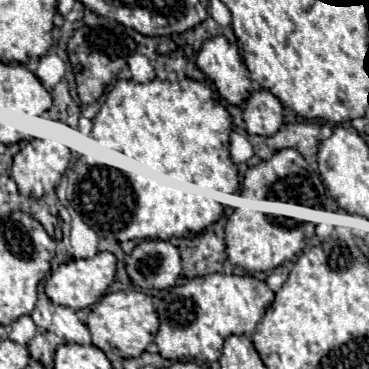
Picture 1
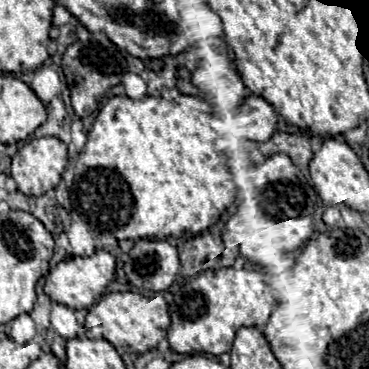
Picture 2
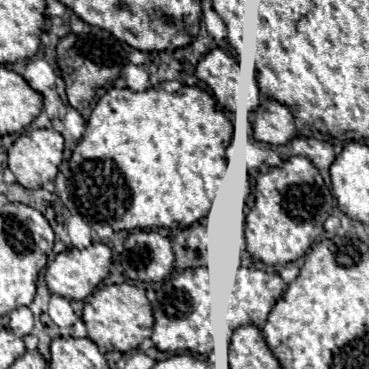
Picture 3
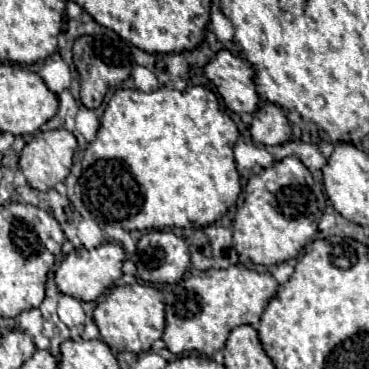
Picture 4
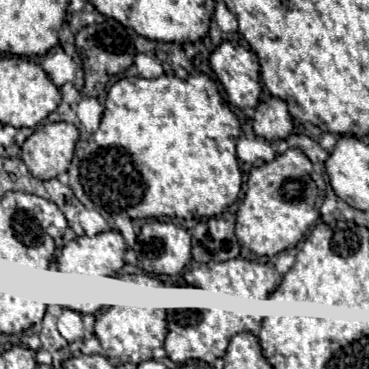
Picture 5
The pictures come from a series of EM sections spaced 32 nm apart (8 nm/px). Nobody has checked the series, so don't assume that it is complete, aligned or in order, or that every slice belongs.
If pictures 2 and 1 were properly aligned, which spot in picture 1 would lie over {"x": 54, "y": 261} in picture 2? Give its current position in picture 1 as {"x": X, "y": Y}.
{"x": 57, "y": 263}

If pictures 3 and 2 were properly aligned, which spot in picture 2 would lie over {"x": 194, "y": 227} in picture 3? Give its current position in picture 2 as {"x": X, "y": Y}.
{"x": 204, "y": 235}

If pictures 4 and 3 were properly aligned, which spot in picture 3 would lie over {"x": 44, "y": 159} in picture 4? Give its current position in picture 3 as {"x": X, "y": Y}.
{"x": 34, "y": 159}

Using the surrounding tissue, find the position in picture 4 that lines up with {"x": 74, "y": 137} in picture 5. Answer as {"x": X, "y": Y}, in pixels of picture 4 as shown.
{"x": 74, "y": 146}

